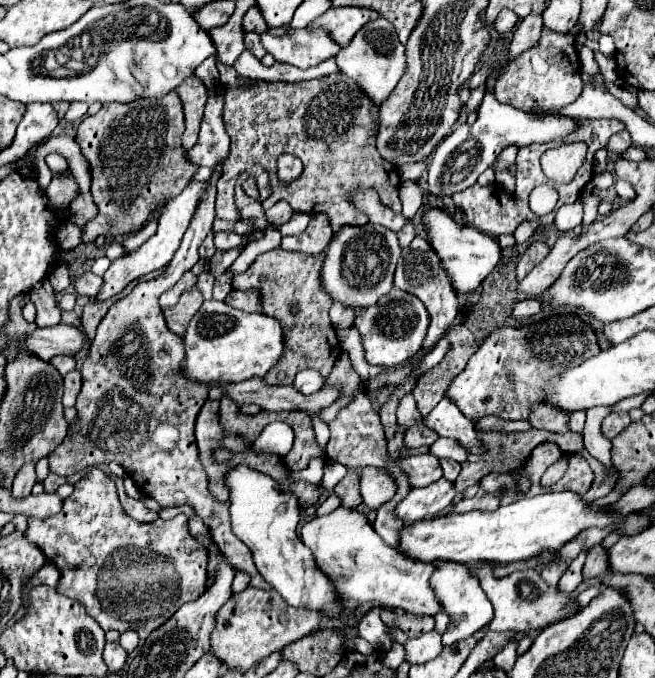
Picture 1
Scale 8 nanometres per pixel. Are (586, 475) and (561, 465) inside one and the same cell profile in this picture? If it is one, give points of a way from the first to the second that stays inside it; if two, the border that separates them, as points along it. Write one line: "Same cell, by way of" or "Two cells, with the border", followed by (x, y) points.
Two cells, with the border (546, 489), (555, 485), (557, 482), (559, 482), (559, 480), (561, 480), (561, 478), (563, 478), (569, 467), (568, 457)

